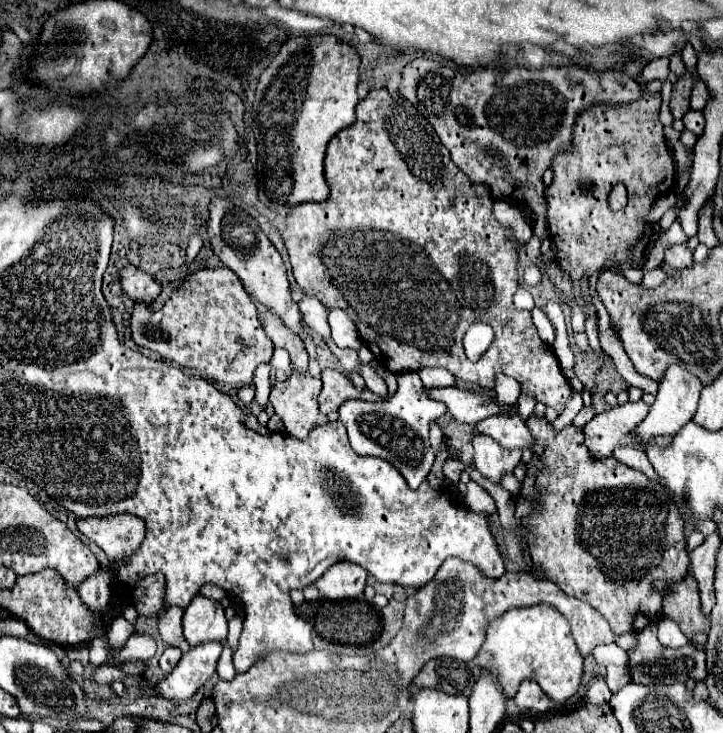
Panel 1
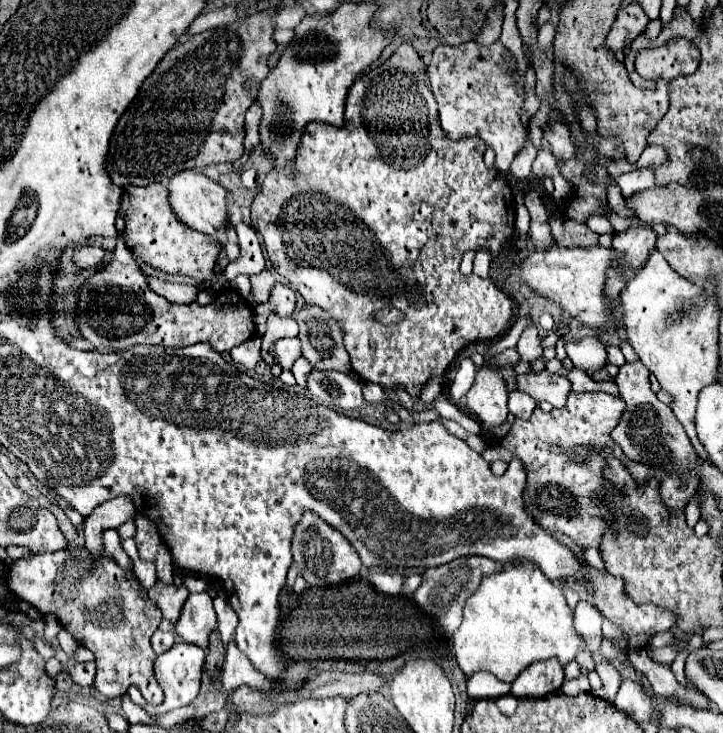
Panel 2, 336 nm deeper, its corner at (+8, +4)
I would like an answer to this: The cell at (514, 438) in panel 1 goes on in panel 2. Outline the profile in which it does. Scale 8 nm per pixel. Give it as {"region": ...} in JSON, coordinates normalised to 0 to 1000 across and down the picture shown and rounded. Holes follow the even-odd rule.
{"region":[[[710,532],[704,538],[704,559],[715,568],[715,570],[732,570],[737,565],[737,557],[743,554],[740,543],[734,543],[732,538],[721,535],[721,532]]]}

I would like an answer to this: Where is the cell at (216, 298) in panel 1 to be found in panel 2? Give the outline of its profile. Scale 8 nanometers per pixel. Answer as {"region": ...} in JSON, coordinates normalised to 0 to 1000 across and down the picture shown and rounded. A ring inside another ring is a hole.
{"region":[[[167,322],[162,325],[154,357],[112,390],[104,423],[109,456],[137,480],[176,477],[189,469],[250,475],[289,467],[303,483],[314,483],[320,475],[336,469],[353,456],[350,423],[322,396],[303,398],[300,409],[289,417],[278,417],[272,412],[261,417],[237,415],[217,404],[206,393],[201,374],[192,368]]]}

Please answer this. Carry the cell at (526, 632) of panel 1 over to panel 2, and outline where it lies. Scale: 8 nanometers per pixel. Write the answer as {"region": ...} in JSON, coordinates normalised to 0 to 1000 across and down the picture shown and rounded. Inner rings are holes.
{"region":[[[704,767],[693,780],[671,786],[654,813],[646,816],[640,829],[640,849],[627,862],[627,892],[643,922],[651,922],[663,914],[685,920],[696,930],[710,930],[729,909],[743,900],[773,898],[776,909],[795,900],[798,887],[806,881],[806,873],[793,859],[793,832],[784,827],[779,805],[773,797],[765,797],[746,778],[740,767]]]}

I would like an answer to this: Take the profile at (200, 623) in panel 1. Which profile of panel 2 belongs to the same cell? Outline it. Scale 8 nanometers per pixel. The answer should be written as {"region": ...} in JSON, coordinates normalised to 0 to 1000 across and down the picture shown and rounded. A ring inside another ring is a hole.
{"region":[[[286,808],[264,810],[250,832],[242,851],[242,862],[261,879],[286,884],[289,865],[300,857],[300,840],[295,832],[295,819]]]}

